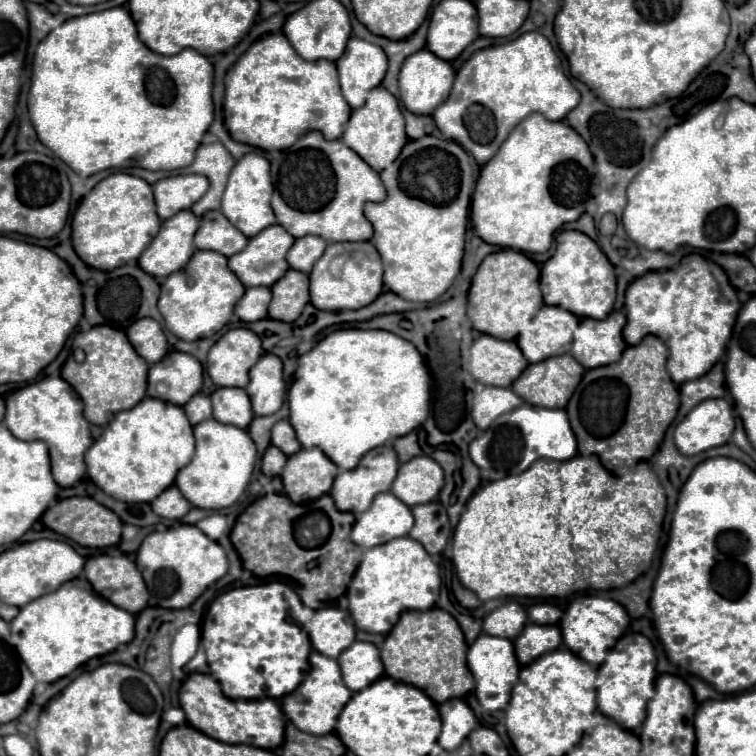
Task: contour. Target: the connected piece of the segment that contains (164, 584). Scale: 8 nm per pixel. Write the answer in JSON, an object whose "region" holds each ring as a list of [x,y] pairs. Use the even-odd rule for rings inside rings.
{"region":[[[176,523],[164,533],[150,533],[138,553],[136,565],[150,589],[150,605],[164,609],[186,609],[190,607],[214,581],[226,575],[228,559],[226,551],[204,535],[196,524]]]}

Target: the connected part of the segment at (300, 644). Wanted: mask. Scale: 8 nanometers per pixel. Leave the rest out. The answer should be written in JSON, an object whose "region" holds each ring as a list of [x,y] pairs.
{"region":[[[266,583],[230,589],[218,595],[208,607],[202,623],[202,647],[210,665],[210,675],[222,685],[222,691],[230,699],[264,699],[264,697],[284,697],[292,693],[306,677],[310,663],[308,655],[312,651],[306,613],[298,595],[284,583]]]}

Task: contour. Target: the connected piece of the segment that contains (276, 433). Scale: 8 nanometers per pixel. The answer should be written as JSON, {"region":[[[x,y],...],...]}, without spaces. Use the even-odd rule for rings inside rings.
{"region":[[[278,421],[272,427],[272,445],[278,447],[284,455],[294,455],[296,451],[300,451],[300,443],[288,421]]]}

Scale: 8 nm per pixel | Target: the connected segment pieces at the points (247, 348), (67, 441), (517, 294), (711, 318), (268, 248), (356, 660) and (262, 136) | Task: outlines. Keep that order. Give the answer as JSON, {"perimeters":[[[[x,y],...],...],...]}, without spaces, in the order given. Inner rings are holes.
{"perimeters":[[[[250,329],[226,331],[208,353],[208,375],[218,387],[246,387],[248,371],[260,359],[262,343]]],[[[44,377],[6,397],[6,427],[22,441],[40,439],[48,445],[50,473],[60,487],[72,487],[86,475],[84,453],[92,445],[90,423],[82,415],[82,401],[62,377]]],[[[502,249],[490,253],[478,267],[468,293],[468,319],[474,319],[474,329],[496,339],[514,341],[520,333],[520,325],[532,319],[544,305],[538,289],[540,269],[524,253],[514,249]]],[[[690,255],[674,271],[650,271],[634,279],[626,289],[624,307],[628,315],[624,341],[638,345],[646,335],[662,339],[668,349],[666,369],[668,362],[674,383],[684,383],[706,375],[725,354],[740,301],[718,265],[700,255]]],[[[270,225],[256,237],[252,237],[242,253],[236,253],[234,257],[230,257],[228,267],[242,281],[244,287],[258,287],[258,285],[272,287],[288,271],[286,253],[292,243],[294,243],[294,237],[290,237],[290,233],[286,233],[286,229],[282,229],[280,225]]],[[[354,641],[354,645],[342,651],[342,655],[338,657],[338,663],[340,663],[342,679],[346,687],[354,693],[384,675],[376,645],[366,641]]],[[[282,33],[260,37],[241,54],[228,69],[224,78],[224,125],[238,143],[246,143],[264,151],[288,149],[294,141],[308,133],[320,131],[326,139],[340,139],[350,119],[350,107],[338,89],[338,71],[332,61],[302,61]]]]}

